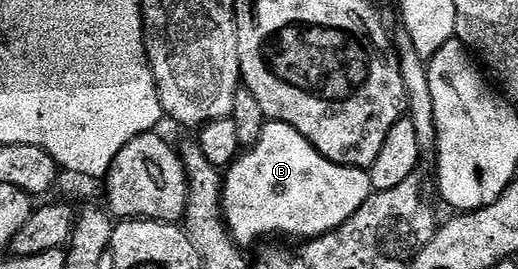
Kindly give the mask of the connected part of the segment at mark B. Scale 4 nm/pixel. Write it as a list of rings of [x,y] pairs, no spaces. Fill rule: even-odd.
[[[265,120],[261,137],[256,145],[227,166],[224,178],[224,220],[235,238],[236,244],[249,247],[263,239],[267,233],[289,233],[296,239],[321,237],[336,229],[350,215],[354,215],[373,193],[371,176],[363,169],[351,169],[349,165],[339,165],[326,159],[294,127],[281,121]]]

